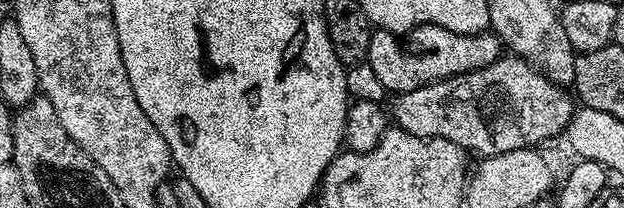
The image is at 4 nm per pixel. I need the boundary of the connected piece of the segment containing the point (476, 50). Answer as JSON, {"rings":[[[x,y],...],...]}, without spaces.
{"rings":[[[423,23],[401,36],[391,31],[372,30],[366,63],[371,66],[373,73],[377,73],[384,92],[402,93],[447,79],[451,75],[485,69],[496,63],[504,51],[502,40],[490,29],[478,31],[476,35],[462,35],[441,25]]]}

